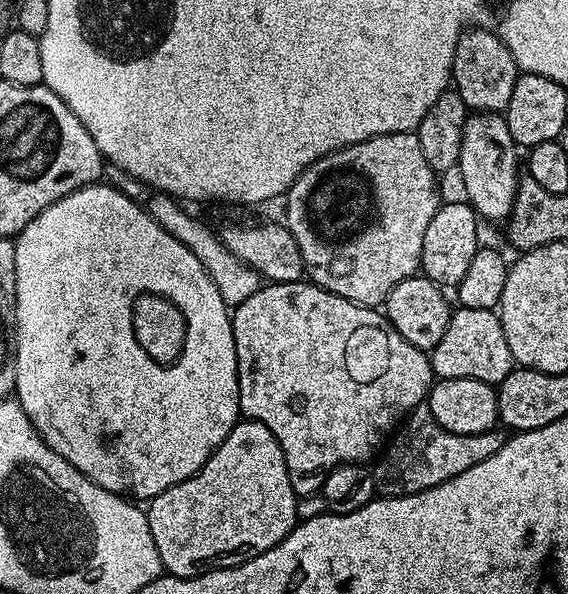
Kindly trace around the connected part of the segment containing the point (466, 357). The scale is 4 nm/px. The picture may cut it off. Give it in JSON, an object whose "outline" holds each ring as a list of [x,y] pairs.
{"outline":[[[457,308],[438,347],[430,350],[432,371],[440,379],[478,379],[493,387],[510,375],[514,362],[499,316],[491,309]]]}

